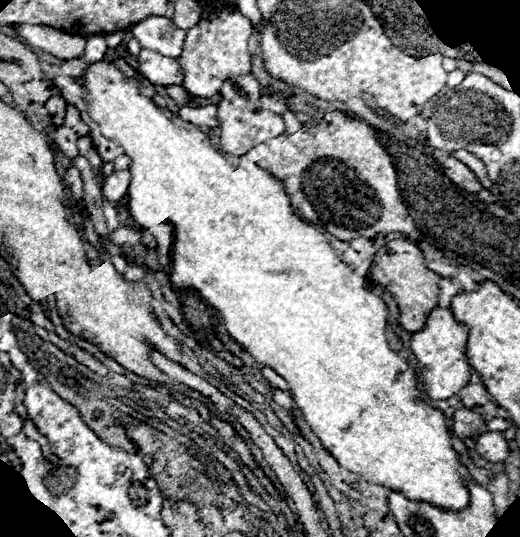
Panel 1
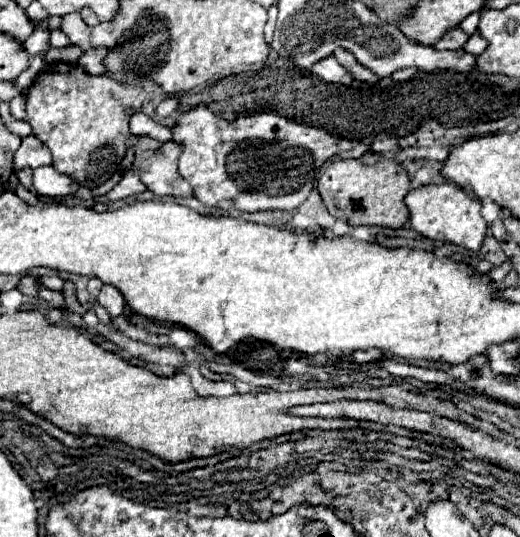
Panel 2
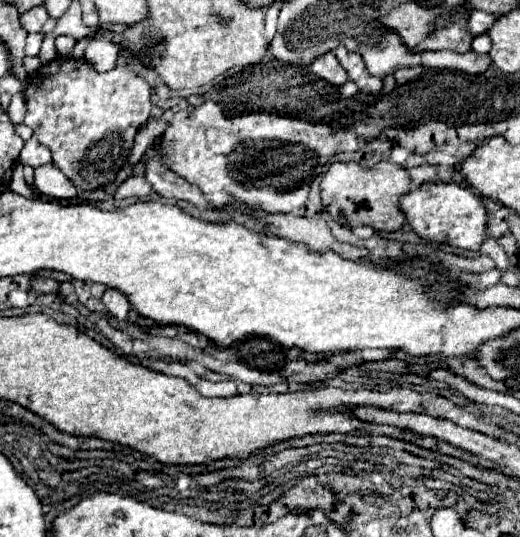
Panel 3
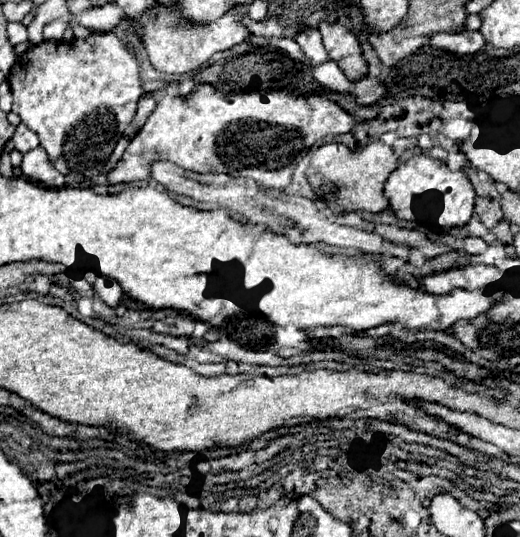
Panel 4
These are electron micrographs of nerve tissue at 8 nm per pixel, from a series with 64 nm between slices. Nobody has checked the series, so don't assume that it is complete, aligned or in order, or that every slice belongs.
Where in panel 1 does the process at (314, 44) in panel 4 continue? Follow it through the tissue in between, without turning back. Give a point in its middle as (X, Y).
(457, 173)

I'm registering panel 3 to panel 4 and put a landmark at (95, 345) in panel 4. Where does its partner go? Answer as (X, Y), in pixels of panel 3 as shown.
(105, 360)

